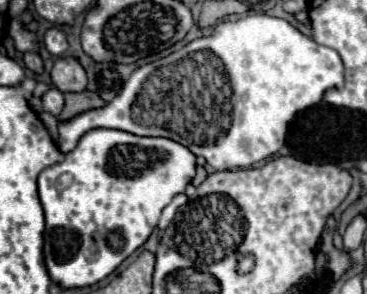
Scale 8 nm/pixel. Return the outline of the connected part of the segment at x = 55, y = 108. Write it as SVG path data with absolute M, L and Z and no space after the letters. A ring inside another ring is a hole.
M51 87L51 89L41 97L41 101L43 101L41 109L47 111L47 113L51 113L51 115L55 115L55 117L57 117L57 115L61 113L61 109L63 109L63 93L57 91L55 87Z

